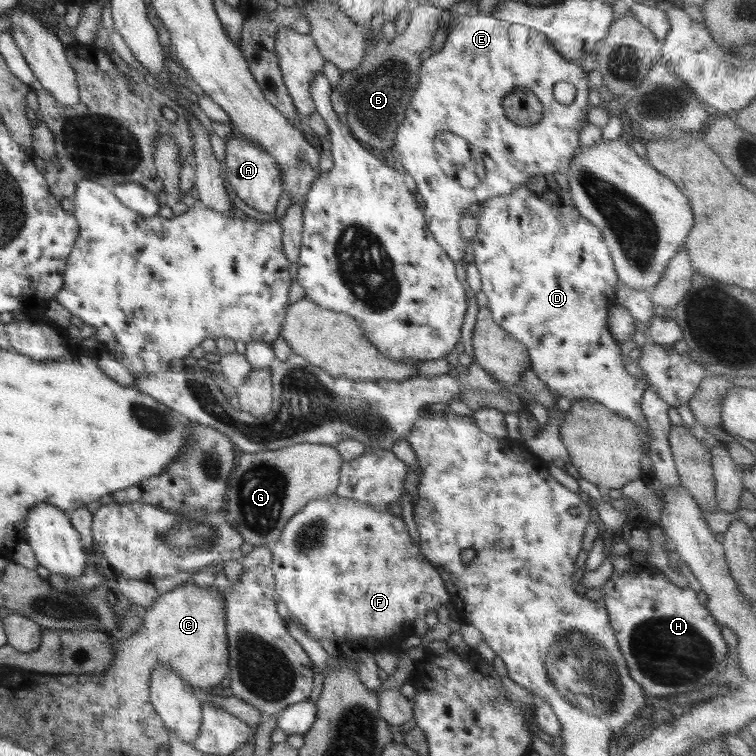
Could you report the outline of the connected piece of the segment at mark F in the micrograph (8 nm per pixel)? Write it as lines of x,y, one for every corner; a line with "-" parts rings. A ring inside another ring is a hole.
334,495
312,500
288,520
270,549
270,568
279,602
284,602
297,623
304,624
307,636
314,640
335,640
349,654
353,651
346,650
347,645
356,640
370,637
387,640
398,632
410,632
416,618
426,618
430,610
437,612
441,604
450,606
443,580
410,538
398,511
380,511
374,506
338,499

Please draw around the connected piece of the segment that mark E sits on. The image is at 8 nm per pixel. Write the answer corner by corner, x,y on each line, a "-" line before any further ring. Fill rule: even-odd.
479,13
476,16
454,16
442,50
422,61
418,75
420,84
412,94
405,121
398,128
396,142
388,155
391,161
400,162
415,180
418,192
424,199
423,214
428,230
432,231
438,244
454,263
463,262
467,240
462,238
459,228
460,219
468,206
478,205
494,196
510,194
516,187
526,185
535,175
546,176
568,170
573,156
580,148
580,132
588,123
588,73
579,61
570,61
562,57
549,39
538,30
-
562,80
568,80
577,88
577,96
569,106
557,102
552,94
554,84
-
514,89
530,89
536,95
543,106
542,122
532,126
518,126
506,119
502,102
504,95
-
444,131
461,136
480,151
485,166
485,177
476,188
462,188
456,180
440,171
434,156
433,144
436,135

